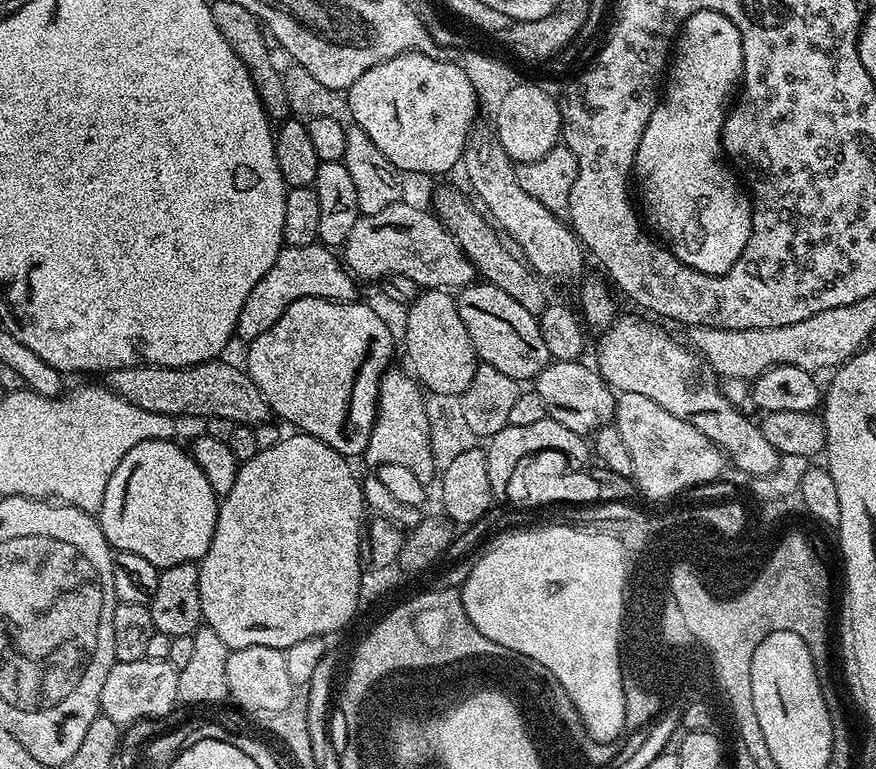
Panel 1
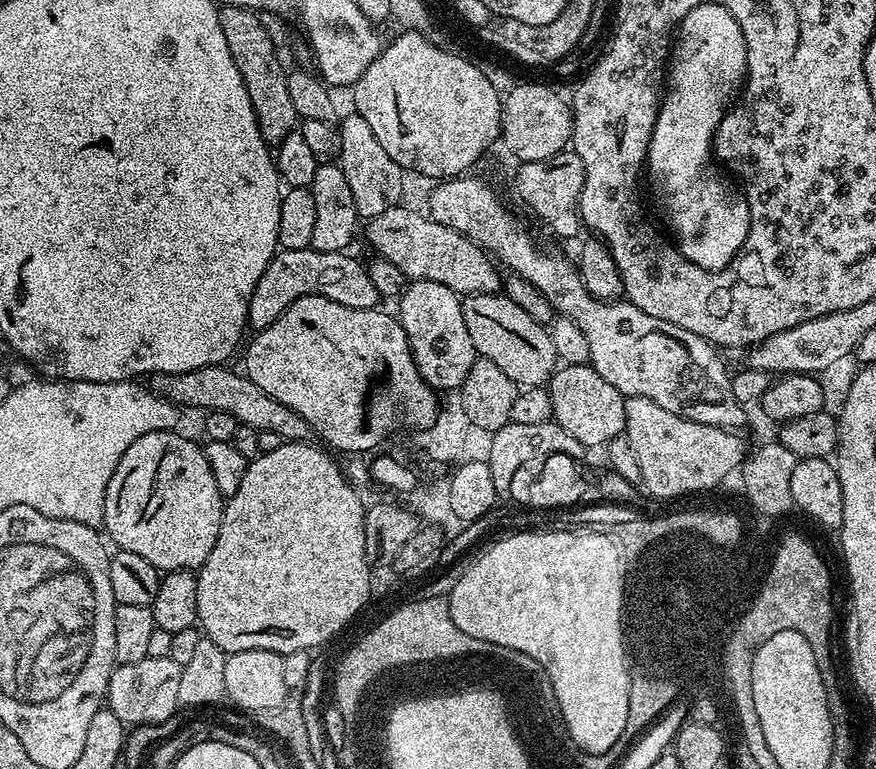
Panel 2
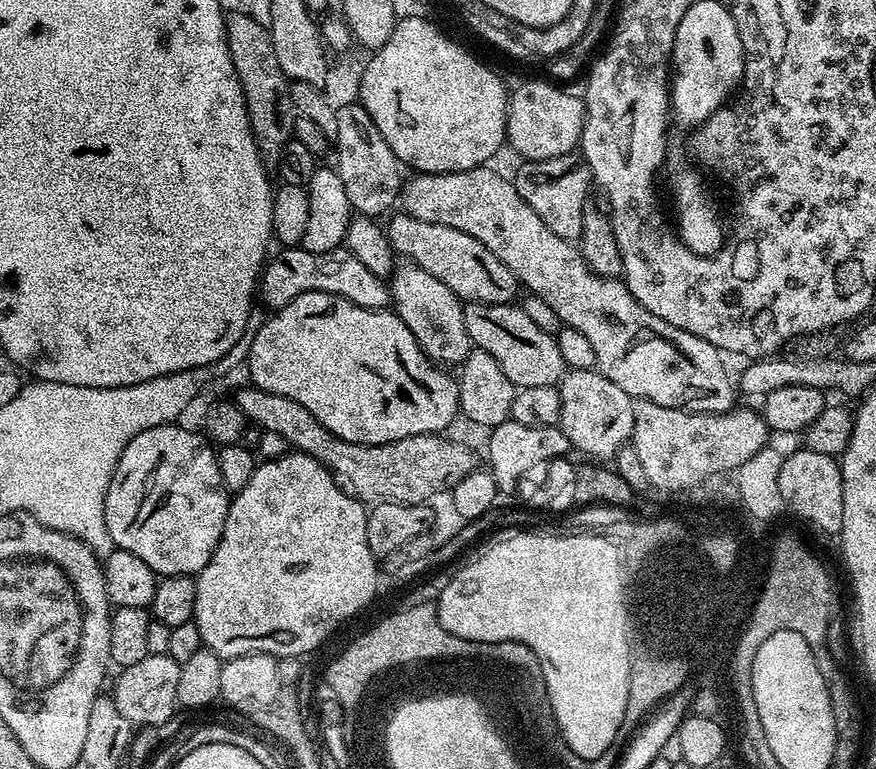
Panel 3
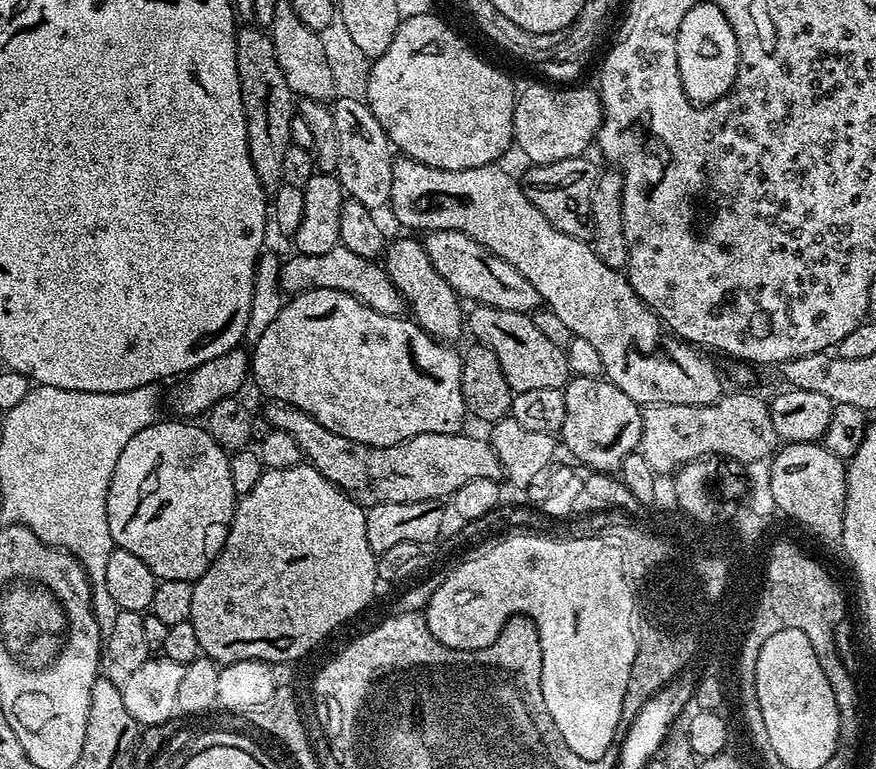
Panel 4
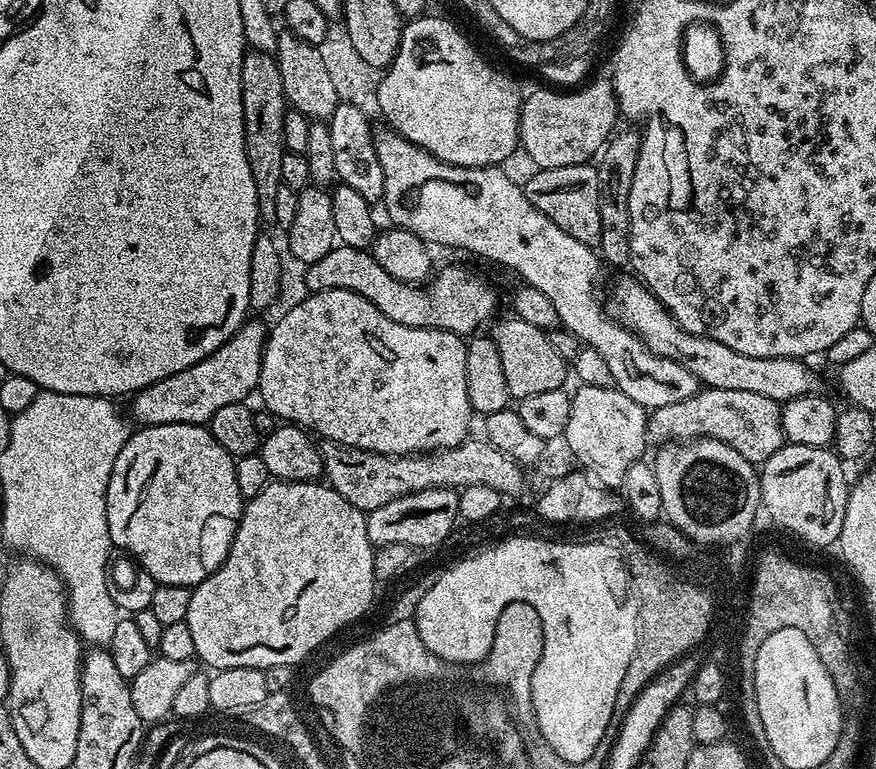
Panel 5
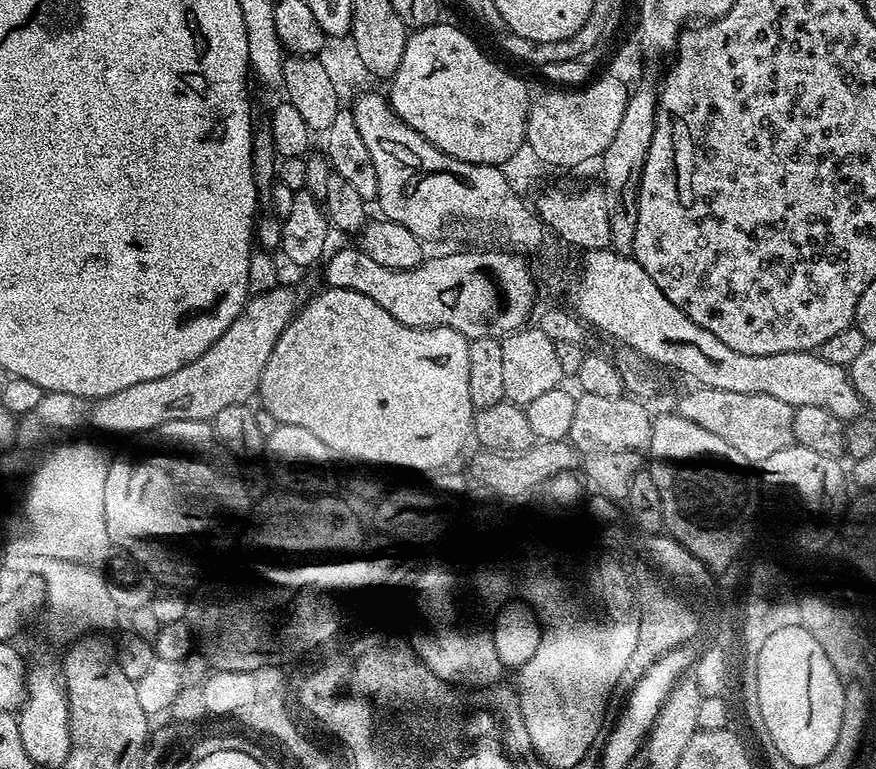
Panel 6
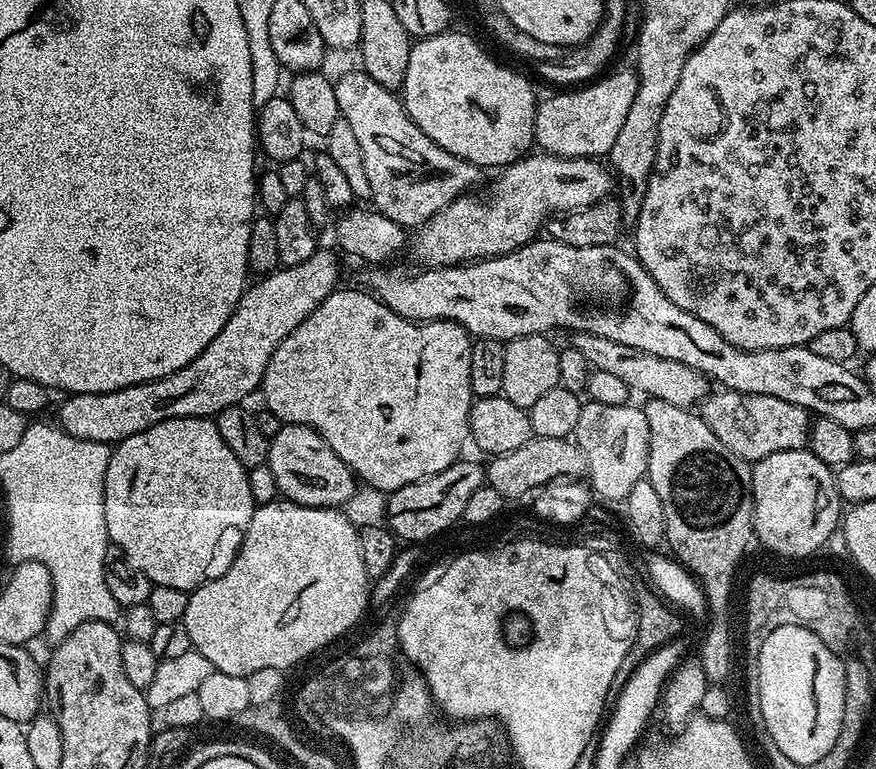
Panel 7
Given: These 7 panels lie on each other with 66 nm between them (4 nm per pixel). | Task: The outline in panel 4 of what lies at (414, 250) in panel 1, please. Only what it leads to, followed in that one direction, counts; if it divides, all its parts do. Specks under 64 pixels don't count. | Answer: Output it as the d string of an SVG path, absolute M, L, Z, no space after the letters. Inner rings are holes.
M429 232L423 237L422 243L426 254L430 254L430 262L434 262L434 270L438 270L442 278L446 278L457 297L465 301L473 300L471 303L476 306L529 314L541 307L538 290L534 290L534 286L530 286L530 282L526 282L526 278L522 278L522 274L518 274L518 270L514 270L510 262L498 258L498 254L474 242L474 238L461 232Z

